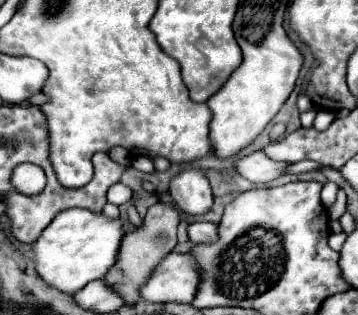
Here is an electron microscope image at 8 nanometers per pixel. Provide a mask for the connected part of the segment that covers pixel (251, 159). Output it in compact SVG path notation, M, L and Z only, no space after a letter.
M264 151L244 155L236 163L236 171L252 183L272 183L272 181L280 179L282 175L286 175L288 167L290 167L290 163L274 161Z

